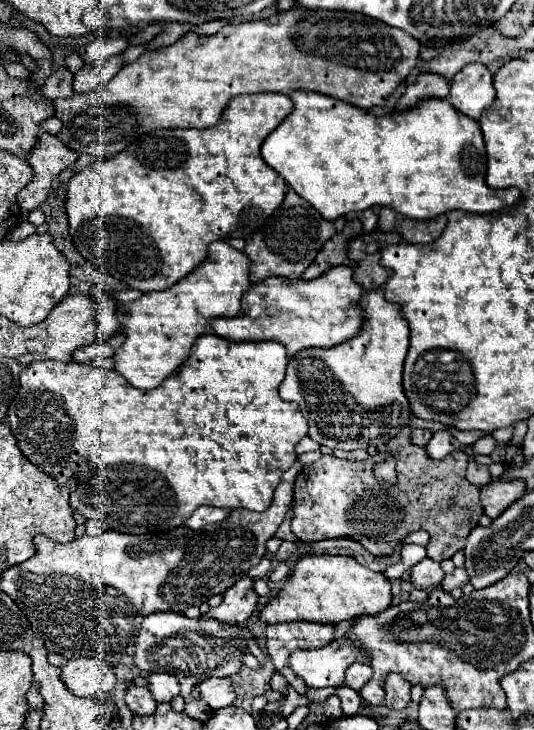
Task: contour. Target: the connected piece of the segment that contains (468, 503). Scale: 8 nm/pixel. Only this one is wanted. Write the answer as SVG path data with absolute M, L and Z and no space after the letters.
M406 427L388 441L386 453L396 453L396 487L384 487L374 477L372 467L380 461L380 455L372 455L366 461L322 455L318 461L304 467L294 483L292 533L304 543L352 537L362 541L362 547L372 555L388 557L408 533L424 529L430 533L430 543L426 545L430 559L444 561L456 551L462 551L468 533L478 525L484 513L478 487L470 485L464 477L468 455L450 453L440 461L432 461L422 447L408 445Z

